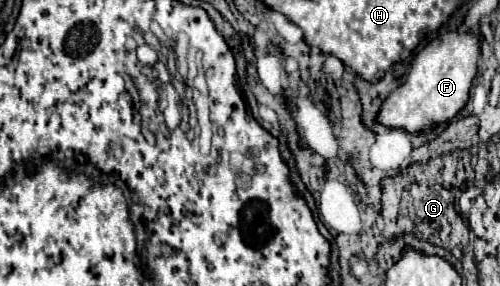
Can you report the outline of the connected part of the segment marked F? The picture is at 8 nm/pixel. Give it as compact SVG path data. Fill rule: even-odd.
M475 30L445 32L431 40L415 54L401 84L383 100L377 122L389 128L401 128L409 134L427 134L439 124L453 120L469 100L469 90L477 76L479 46L481 40Z

